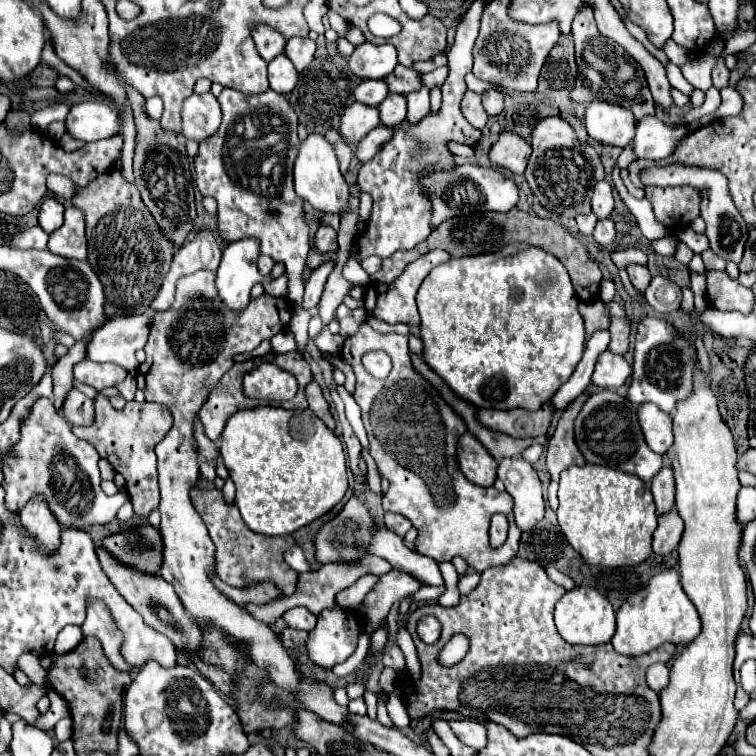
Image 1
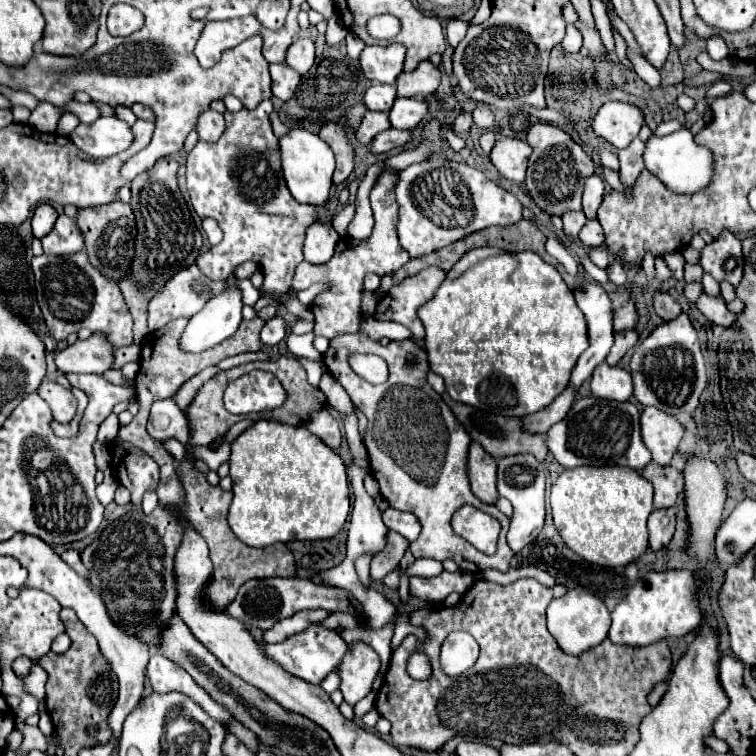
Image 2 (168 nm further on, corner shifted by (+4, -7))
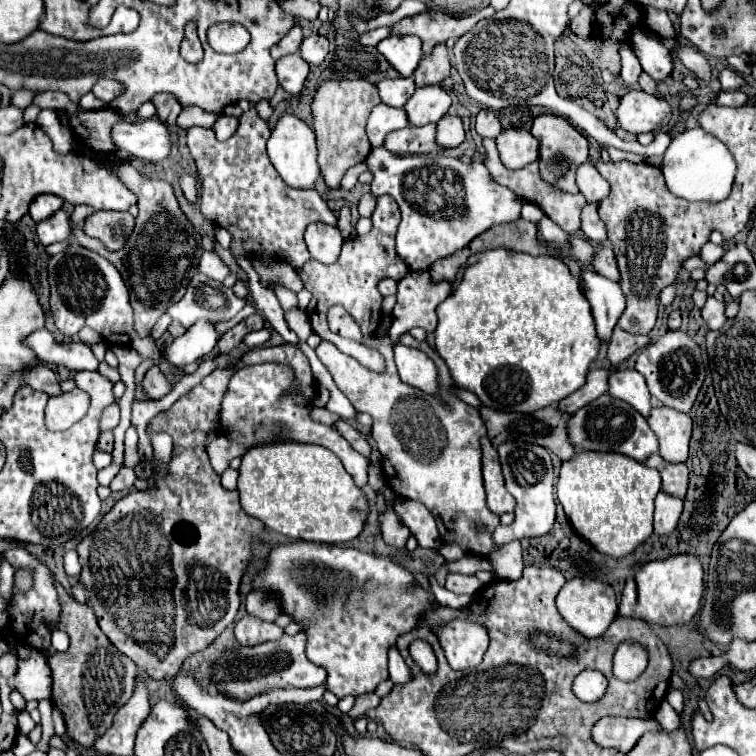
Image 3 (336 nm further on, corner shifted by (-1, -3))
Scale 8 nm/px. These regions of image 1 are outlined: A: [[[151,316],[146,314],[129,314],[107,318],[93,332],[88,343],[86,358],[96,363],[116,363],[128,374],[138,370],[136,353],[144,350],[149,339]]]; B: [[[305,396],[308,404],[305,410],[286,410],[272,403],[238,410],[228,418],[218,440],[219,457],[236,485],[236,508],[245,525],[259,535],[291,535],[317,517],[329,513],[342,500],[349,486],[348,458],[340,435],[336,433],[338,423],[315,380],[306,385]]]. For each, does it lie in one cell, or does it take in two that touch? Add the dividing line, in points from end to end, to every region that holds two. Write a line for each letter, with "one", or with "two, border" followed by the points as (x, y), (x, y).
A: one
B: two, border (308, 408), (322, 421), (335, 432)

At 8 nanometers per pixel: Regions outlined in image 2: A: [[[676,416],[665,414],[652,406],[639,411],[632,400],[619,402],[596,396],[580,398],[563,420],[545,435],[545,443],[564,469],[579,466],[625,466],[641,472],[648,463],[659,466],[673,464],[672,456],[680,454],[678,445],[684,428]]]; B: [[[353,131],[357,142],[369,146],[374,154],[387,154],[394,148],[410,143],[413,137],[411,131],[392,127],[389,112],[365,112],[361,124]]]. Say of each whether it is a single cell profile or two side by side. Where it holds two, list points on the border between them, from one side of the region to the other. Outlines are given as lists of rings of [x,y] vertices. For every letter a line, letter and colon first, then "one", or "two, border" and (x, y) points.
A: two, border (641, 411), (639, 417), (640, 435), (651, 455), (651, 462)
B: two, border (392, 127), (381, 131), (369, 145)

